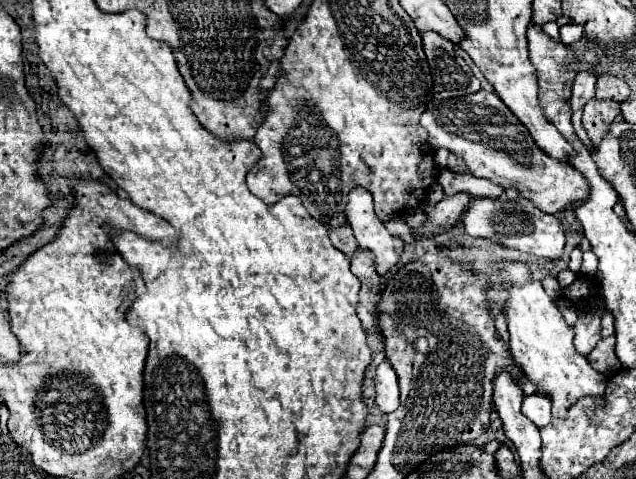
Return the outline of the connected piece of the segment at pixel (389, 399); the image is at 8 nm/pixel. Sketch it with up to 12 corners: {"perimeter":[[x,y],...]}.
{"perimeter":[[388,361],[376,367],[376,403],[400,405],[398,377]]}

